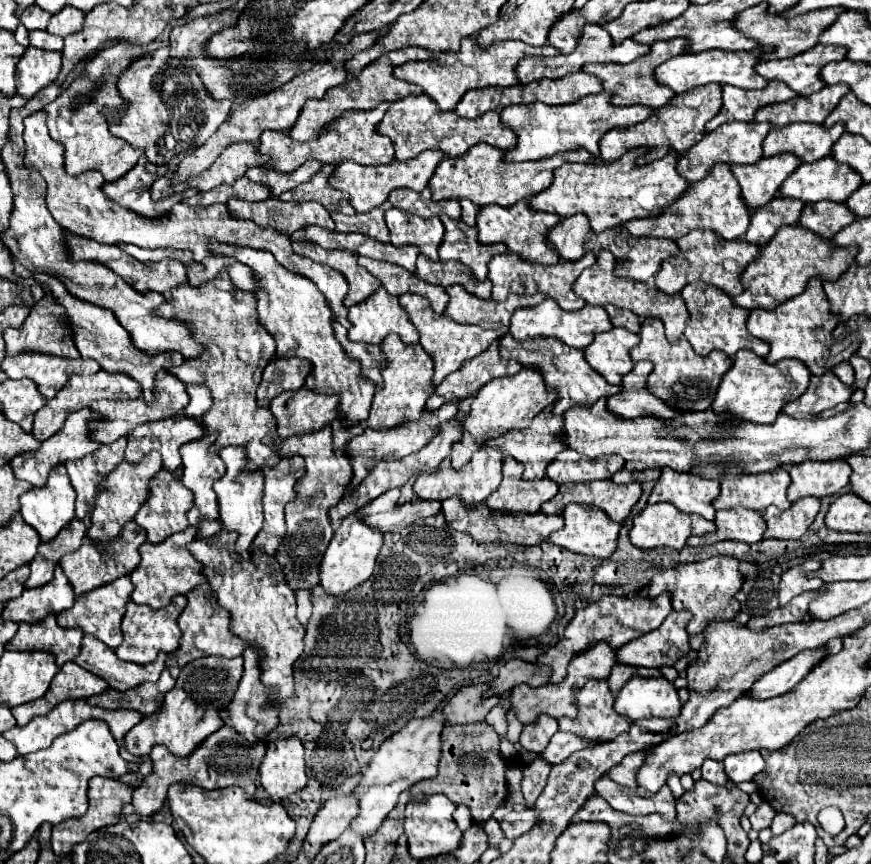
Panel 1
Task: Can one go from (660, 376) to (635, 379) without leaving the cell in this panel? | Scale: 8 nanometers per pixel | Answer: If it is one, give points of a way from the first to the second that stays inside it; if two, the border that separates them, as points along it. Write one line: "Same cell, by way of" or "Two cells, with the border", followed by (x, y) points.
Two cells, with the border (634, 363), (650, 361), (653, 364), (653, 370), (650, 370), (646, 380), (646, 390), (661, 399), (663, 403), (666, 403), (666, 406), (678, 412)

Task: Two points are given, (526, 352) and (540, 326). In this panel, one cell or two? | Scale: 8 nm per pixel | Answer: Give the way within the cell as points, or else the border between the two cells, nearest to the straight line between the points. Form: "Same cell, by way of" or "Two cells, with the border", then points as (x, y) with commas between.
Two cells, with the border (508, 332), (512, 335), (512, 338), (515, 339), (516, 342), (532, 341), (533, 339), (538, 338), (555, 338), (565, 343), (566, 346), (583, 350)

